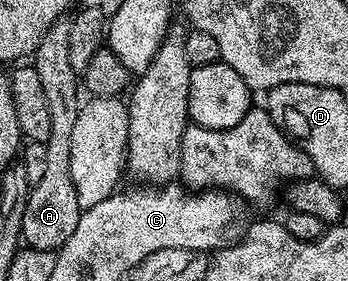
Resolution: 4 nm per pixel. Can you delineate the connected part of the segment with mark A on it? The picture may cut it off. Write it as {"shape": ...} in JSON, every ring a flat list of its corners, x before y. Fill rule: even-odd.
{"shape":[[61,20,48,28,42,36,34,55,38,80,46,91,46,104,50,104,50,140,46,144,46,169,42,180,31,183,28,199,20,221,20,236,25,247,34,250,59,250,70,232,78,228,82,207,74,192,74,180,70,176,70,132,74,132,74,120,78,120,81,103,76,102,78,72,70,68,71,21]]}

